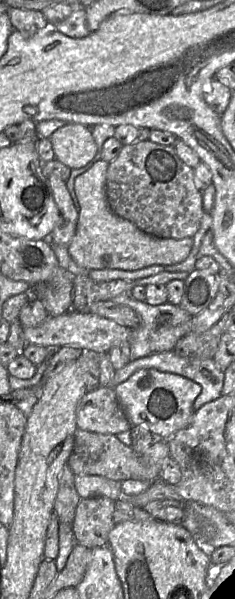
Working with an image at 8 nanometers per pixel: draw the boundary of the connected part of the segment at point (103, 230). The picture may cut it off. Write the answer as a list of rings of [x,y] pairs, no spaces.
[[[100,159],[75,178],[74,190],[78,200],[79,216],[75,235],[67,247],[72,260],[85,270],[138,270],[153,265],[182,262],[191,251],[192,237],[183,239],[157,237],[116,215],[107,199],[107,169],[108,163]]]

